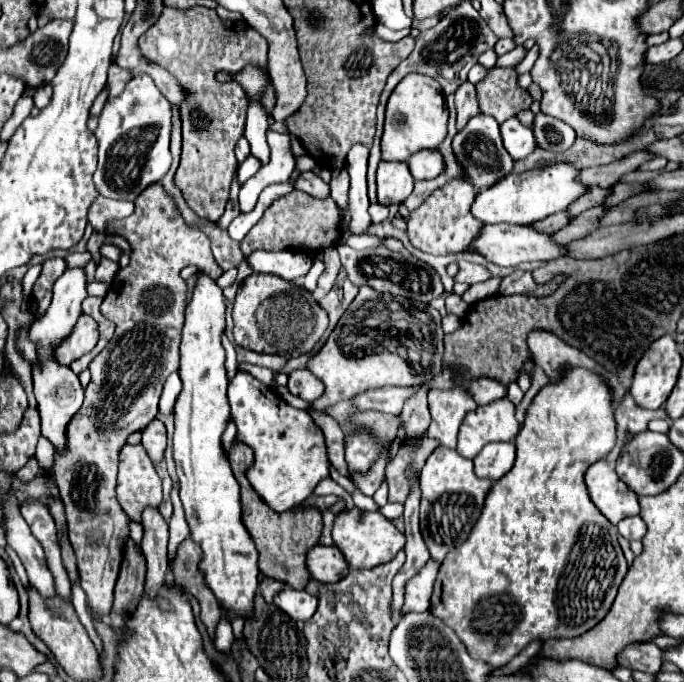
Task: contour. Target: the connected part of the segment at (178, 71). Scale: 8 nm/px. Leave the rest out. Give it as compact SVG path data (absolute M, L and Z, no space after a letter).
M196 6L186 12L164 8L160 20L140 36L140 50L148 60L166 68L186 90L186 100L180 104L182 154L174 184L190 210L200 218L216 222L228 202L230 182L236 172L234 146L244 134L246 104L250 104L250 98L238 82L218 84L214 76L218 70L240 72L250 64L266 72L268 44L246 20L222 22L216 10Z

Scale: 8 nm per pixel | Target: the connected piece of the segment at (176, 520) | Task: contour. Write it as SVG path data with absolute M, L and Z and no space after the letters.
M178 484L172 486L172 504L174 504L174 514L170 520L170 542L168 542L168 560L172 562L176 556L178 546L182 544L184 538L188 538L188 526L184 520L184 512L182 512L182 502L178 496Z

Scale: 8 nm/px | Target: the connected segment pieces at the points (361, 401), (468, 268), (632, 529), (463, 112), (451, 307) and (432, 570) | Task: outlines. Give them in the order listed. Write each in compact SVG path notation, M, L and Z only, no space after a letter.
M386 386L386 388L374 388L370 392L362 392L358 396L354 396L354 400L350 400L360 412L364 410L382 410L388 414L400 414L404 400L414 394L414 388L394 388L394 386Z
M460 260L458 262L460 266L460 272L456 274L456 282L466 282L466 284L476 284L476 282L484 282L490 278L490 272L486 266L482 264L474 264L474 262L466 262L466 260Z
M630 516L630 518L624 518L618 524L618 532L626 540L642 540L644 534L646 534L646 524L644 524L644 520L640 516Z
M464 82L456 94L454 94L454 102L456 102L456 128L462 130L470 118L478 116L478 100L476 100L476 90L474 84Z
M450 294L450 296L446 296L446 310L462 318L462 316L466 316L466 312L468 312L468 304L462 304L462 298L460 298L460 296Z
M430 558L420 568L420 572L406 582L404 604L400 608L400 616L404 616L404 612L424 612L424 610L428 610L430 594L432 594L432 586L434 586L438 570L440 570L440 562Z

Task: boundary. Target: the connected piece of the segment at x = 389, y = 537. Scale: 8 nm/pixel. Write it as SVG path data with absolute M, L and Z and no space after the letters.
M358 508L350 512L340 512L334 522L334 544L342 550L344 558L348 560L350 568L354 570L370 570L376 568L378 564L386 564L394 560L394 556L404 548L406 536L380 512L362 512Z

